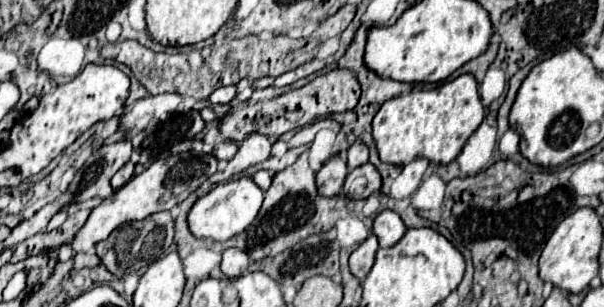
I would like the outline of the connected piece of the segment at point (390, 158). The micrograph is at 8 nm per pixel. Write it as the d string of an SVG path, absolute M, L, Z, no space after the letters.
M459 75L435 89L415 89L385 101L373 119L373 139L379 145L383 163L401 165L415 157L427 157L429 161L447 165L459 155L483 117L485 111L477 93L477 81L473 75Z

